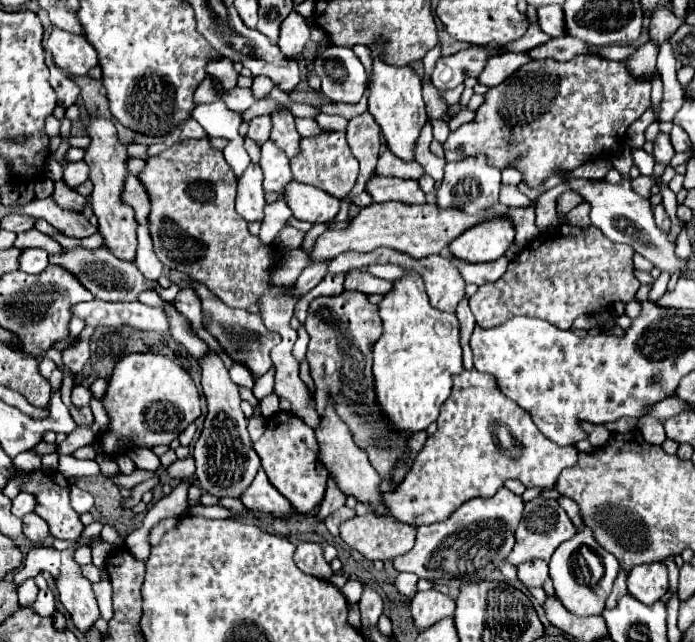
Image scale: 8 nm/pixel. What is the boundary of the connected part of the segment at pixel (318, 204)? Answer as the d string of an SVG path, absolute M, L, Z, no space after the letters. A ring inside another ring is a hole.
M290 182L290 188L286 190L286 204L298 220L306 220L310 224L330 222L340 210L338 198L332 198L314 186L298 182Z

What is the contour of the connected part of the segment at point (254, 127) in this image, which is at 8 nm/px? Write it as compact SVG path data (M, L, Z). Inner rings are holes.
M256 116L250 120L250 128L248 128L248 138L254 140L258 146L262 146L264 142L270 140L270 130L272 130L272 118L270 116Z

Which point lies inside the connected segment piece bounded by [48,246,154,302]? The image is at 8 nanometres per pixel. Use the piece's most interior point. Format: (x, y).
(110, 279)

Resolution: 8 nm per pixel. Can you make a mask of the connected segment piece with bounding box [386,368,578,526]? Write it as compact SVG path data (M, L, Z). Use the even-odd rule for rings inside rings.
M476 368L454 376L450 400L442 404L438 432L426 440L412 470L396 492L386 494L390 512L400 522L422 526L446 520L460 504L478 496L494 496L508 478L520 480L526 488L552 488L560 472L578 462L574 446L558 446L548 440L530 414L510 404L498 392L496 380Z

